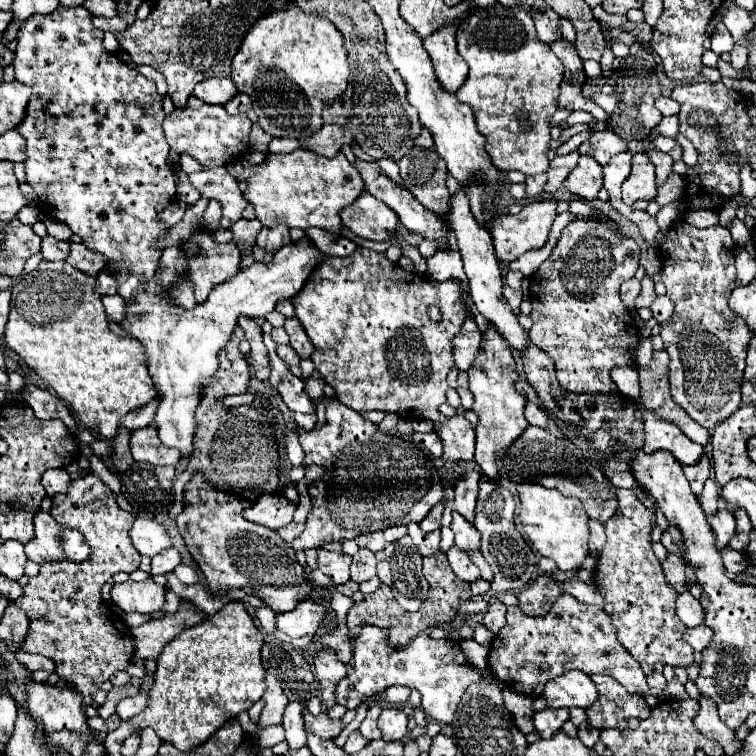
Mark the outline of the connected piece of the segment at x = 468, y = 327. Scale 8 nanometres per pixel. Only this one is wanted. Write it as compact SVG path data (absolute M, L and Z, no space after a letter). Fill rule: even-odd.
M470 317L464 319L460 333L452 339L452 349L454 349L454 363L460 371L466 371L468 365L472 365L472 357L476 357L476 349L480 347L482 333Z

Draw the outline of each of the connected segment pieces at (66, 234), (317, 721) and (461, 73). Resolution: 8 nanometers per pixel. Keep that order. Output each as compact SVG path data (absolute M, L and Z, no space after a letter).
M48 217L44 223L46 223L46 229L48 229L48 235L52 235L52 237L56 237L56 239L70 241L72 231L70 231L70 227L68 227L66 223L62 223L62 221L58 221L58 219L52 219L52 217Z
M304 709L302 717L304 717L306 733L314 733L314 735L318 735L322 739L332 739L342 731L342 721L340 719L330 719L326 713L310 715L310 711Z
M454 19L452 25L444 25L444 29L438 29L436 33L428 35L422 41L424 49L428 51L434 63L434 69L442 87L448 89L450 93L456 93L456 89L466 81L466 75L468 75L468 65L456 49L458 23L460 21Z

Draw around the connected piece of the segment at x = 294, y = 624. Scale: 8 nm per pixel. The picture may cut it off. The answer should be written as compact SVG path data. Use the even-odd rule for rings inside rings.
M314 599L300 601L300 605L294 611L280 613L276 619L276 627L282 633L288 633L290 637L304 637L304 635L316 635L316 631L324 625L326 615L330 609Z

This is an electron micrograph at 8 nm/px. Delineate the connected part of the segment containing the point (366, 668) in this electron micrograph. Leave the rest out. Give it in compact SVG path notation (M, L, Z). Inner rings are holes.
M364 625L358 639L352 643L354 649L354 671L340 681L336 687L336 703L346 709L358 709L364 697L380 693L392 685L406 685L410 689L418 689L422 695L422 707L428 717L438 723L452 723L456 715L456 707L460 703L462 693L470 683L480 679L474 667L464 657L462 649L454 641L434 641L430 637L416 637L404 649L392 649L386 641L386 629L376 629L372 625Z

